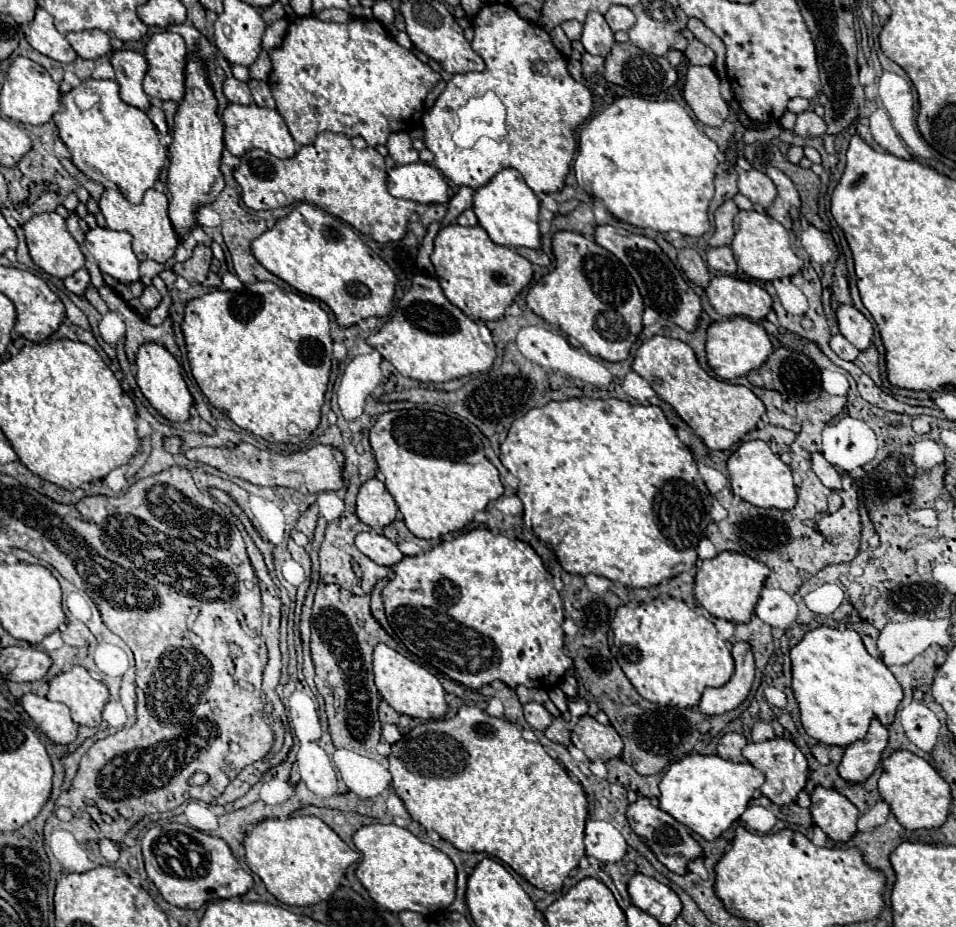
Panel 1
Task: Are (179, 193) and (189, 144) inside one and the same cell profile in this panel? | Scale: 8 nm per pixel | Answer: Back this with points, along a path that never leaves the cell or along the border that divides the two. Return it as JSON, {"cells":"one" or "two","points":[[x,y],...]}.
{"cells":"one","points":[[183,183],[192,166]]}

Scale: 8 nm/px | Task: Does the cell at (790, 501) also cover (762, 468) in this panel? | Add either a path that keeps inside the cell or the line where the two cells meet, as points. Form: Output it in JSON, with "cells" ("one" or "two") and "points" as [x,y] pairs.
{"cells":"one","points":[[788,501]]}

